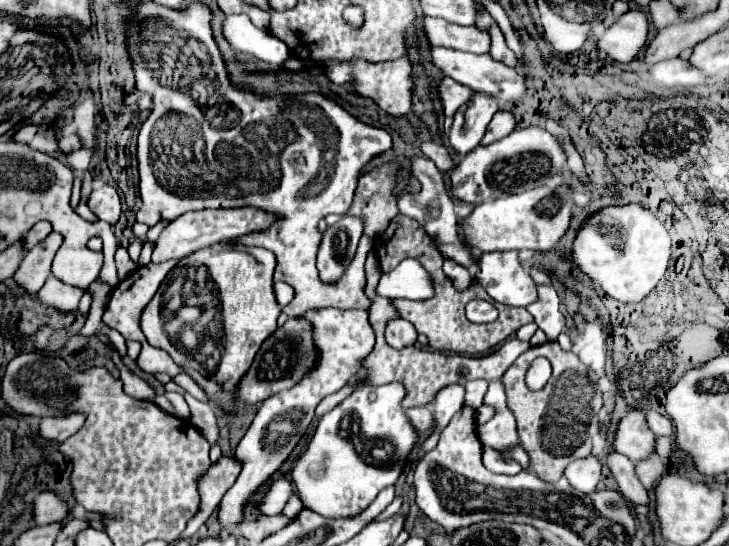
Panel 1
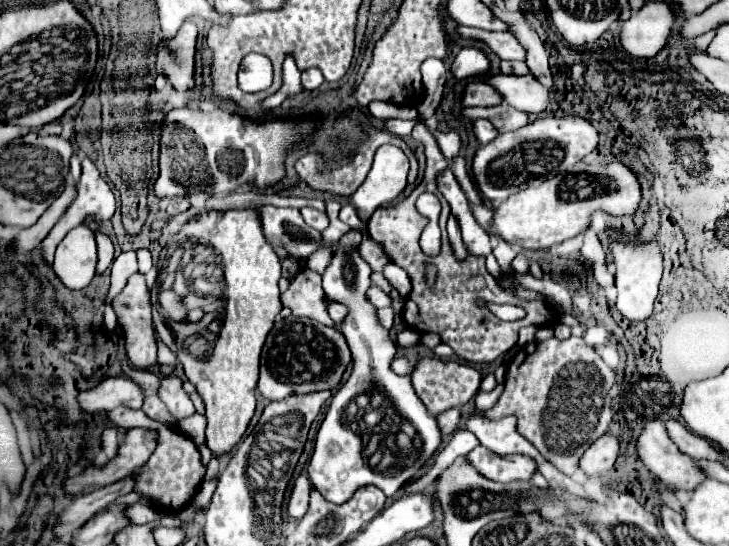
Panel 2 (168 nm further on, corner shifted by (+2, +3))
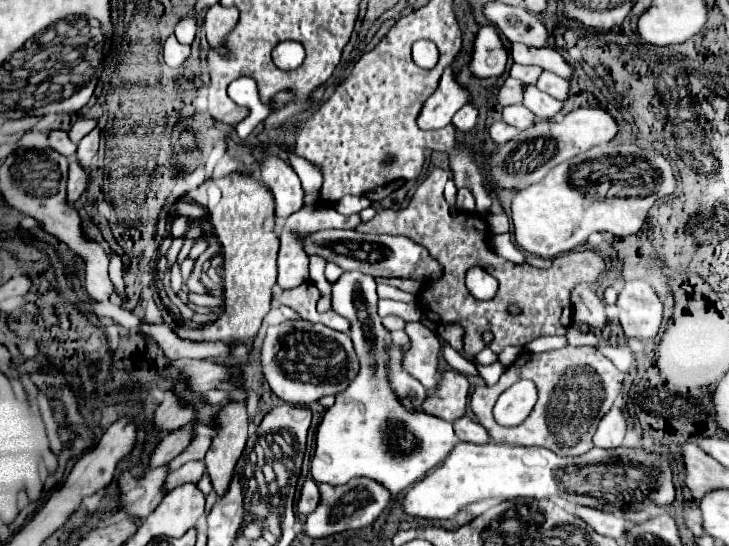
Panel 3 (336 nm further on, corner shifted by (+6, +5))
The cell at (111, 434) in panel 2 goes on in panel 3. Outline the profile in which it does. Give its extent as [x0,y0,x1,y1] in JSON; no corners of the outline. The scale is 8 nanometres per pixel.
[119,465,169,519]

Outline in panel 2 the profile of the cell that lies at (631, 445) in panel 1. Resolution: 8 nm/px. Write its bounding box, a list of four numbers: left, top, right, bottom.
[637,419,705,491]

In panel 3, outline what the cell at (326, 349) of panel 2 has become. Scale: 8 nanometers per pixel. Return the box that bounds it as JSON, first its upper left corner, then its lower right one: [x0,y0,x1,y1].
[261,319,359,403]

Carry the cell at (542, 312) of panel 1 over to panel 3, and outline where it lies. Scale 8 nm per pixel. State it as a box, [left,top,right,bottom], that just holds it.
[493,233,525,263]

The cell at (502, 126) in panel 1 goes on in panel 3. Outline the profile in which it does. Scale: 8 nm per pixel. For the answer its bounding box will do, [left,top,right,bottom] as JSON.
[503,105,535,131]

